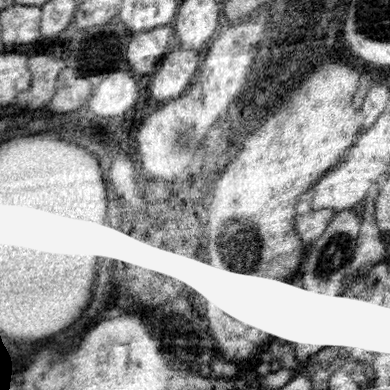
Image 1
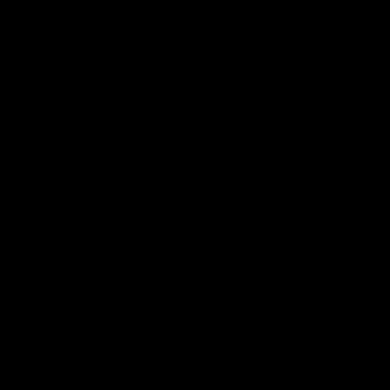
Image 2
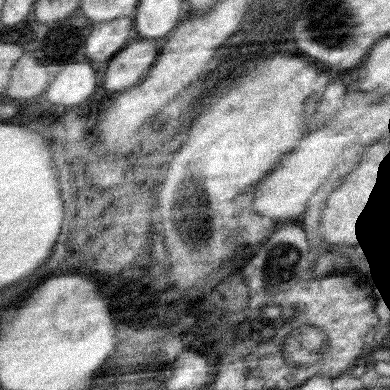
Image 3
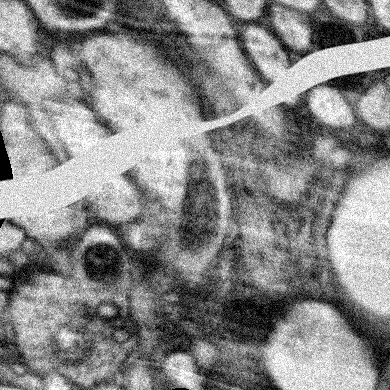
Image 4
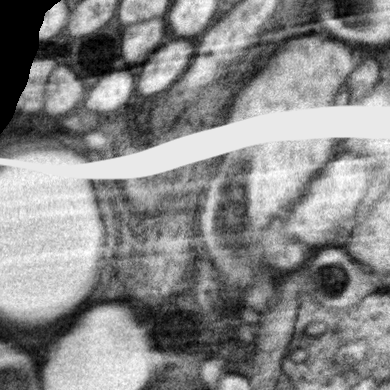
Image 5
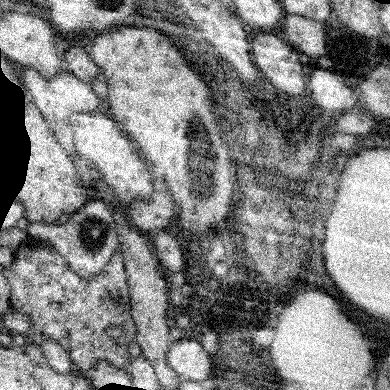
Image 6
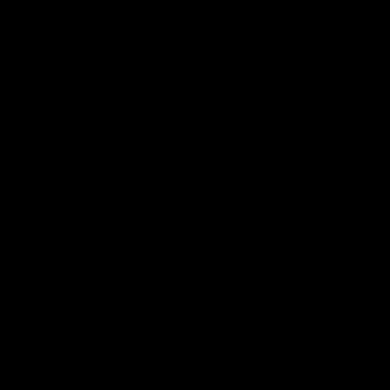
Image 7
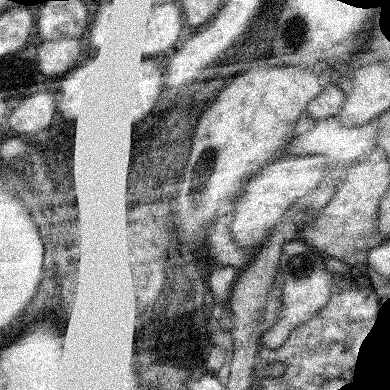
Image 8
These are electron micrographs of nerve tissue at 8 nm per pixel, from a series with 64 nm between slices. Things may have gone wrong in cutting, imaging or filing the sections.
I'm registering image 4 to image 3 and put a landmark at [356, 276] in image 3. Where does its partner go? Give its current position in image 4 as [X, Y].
[28, 271]

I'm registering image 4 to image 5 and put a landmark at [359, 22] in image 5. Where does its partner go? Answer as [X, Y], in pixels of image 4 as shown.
[76, 10]

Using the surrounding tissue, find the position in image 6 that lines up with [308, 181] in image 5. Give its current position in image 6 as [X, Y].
[128, 140]

